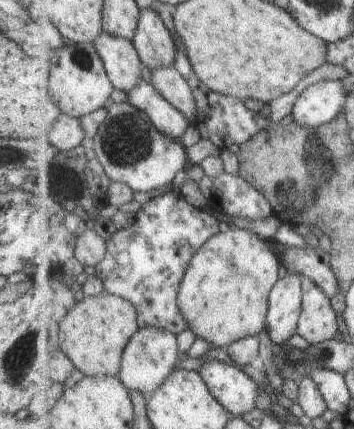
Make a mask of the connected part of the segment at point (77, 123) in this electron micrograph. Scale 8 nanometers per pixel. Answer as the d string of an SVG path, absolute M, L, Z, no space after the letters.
M64 113L59 118L56 128L49 136L51 141L63 151L72 150L89 143L87 128L80 117Z

